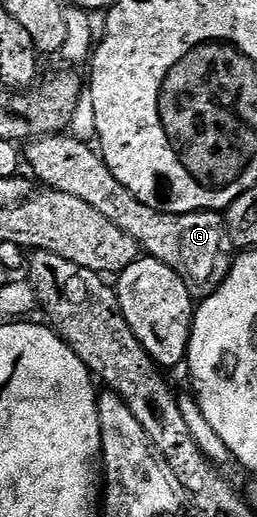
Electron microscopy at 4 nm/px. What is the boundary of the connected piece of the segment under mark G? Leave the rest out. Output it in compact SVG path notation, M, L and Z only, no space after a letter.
M72 134L44 136L41 140L30 140L24 145L23 160L26 165L29 163L28 171L38 181L41 179L45 183L42 185L46 189L71 194L87 202L87 206L95 206L95 210L99 210L103 218L115 222L123 234L131 234L131 238L135 238L135 242L148 255L171 266L171 270L183 278L195 300L208 297L225 280L225 273L229 269L228 261L222 259L224 252L229 254L235 250L233 242L228 239L224 217L216 212L171 214L139 202L139 198L135 198L127 186L118 182L115 174L111 174L100 151L96 147L89 147L93 146Z

